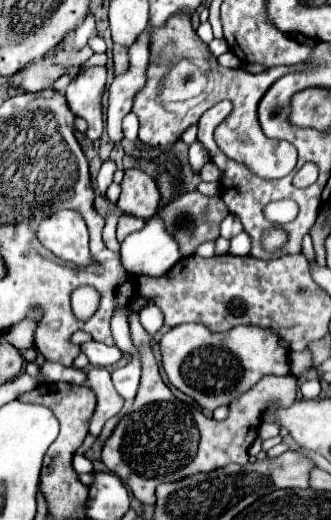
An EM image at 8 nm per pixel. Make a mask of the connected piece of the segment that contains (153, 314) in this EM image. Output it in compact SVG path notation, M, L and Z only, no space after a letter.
M149 304L139 311L139 320L141 325L145 327L145 331L151 335L151 339L155 337L155 333L163 327L164 316L159 307L155 304Z

